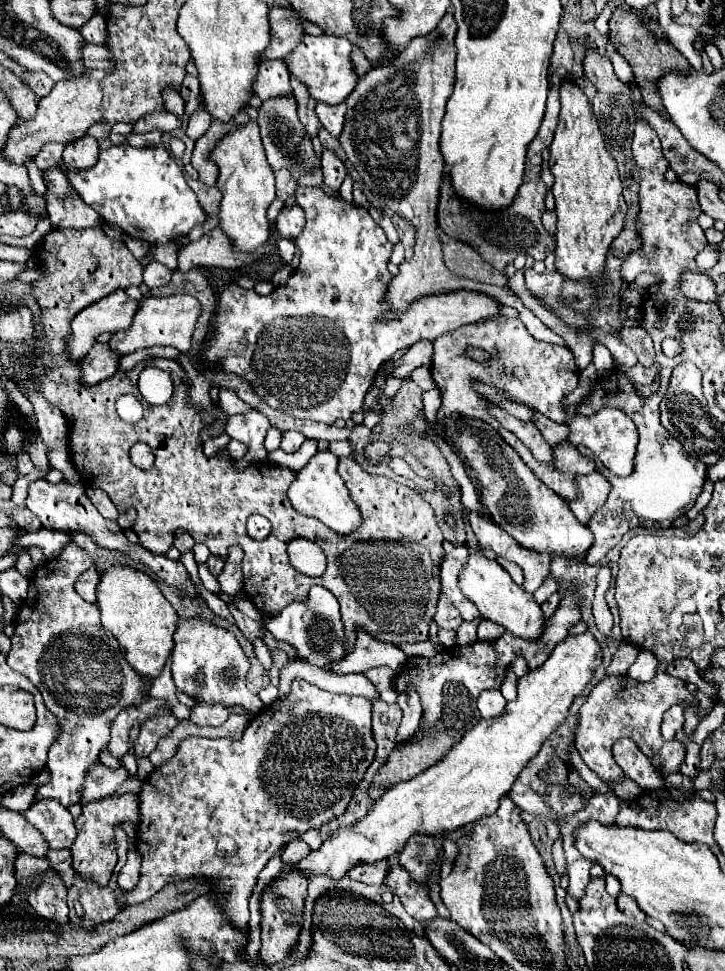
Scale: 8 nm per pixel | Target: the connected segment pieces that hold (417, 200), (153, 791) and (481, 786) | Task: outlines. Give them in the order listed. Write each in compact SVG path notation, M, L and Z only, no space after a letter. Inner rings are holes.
M449 7L431 33L415 37L391 63L373 67L357 81L357 87L345 101L347 115L339 137L341 149L347 153L367 189L387 203L391 211L417 227L415 255L411 261L399 265L399 273L391 279L385 293L393 315L405 313L409 305L421 297L445 295L457 289L475 291L477 287L475 281L455 277L445 269L435 221L435 205L445 171L445 159L439 151L441 121L455 85L455 31L457 23Z
M295 679L291 683L291 693L283 699L273 701L271 705L267 705L265 711L261 711L255 719L251 719L251 723L247 725L243 737L239 741L233 739L203 739L203 737L189 737L187 741L179 743L177 753L163 765L157 767L145 781L143 787L139 791L139 825L137 825L137 853L141 857L141 877L137 881L137 885L131 891L123 891L121 887L115 889L115 899L121 907L133 905L133 903L141 903L149 900L157 891L161 891L165 885L175 883L175 881L183 881L183 879L191 879L191 877L199 877L199 879L209 879L209 891L207 897L213 897L215 901L219 901L221 911L227 913L231 927L235 931L239 931L241 935L247 935L247 925L249 925L249 907L247 901L251 897L251 891L257 883L257 875L265 869L267 861L271 857L277 855L277 851L287 845L291 839L299 837L301 833L309 831L309 829L321 829L327 821L341 817L347 809L347 805L353 799L353 791L359 785L359 781L363 779L367 767L373 763L375 757L375 739L371 733L371 701L365 697L351 697L351 695L333 695L329 691L323 691L303 679Z
M591 631L567 637L567 641L561 641L553 649L551 657L539 669L529 671L529 675L519 679L519 683L517 683L519 699L511 701L507 705L507 713L503 713L503 717L495 717L491 721L481 719L439 763L435 763L433 767L429 767L427 771L417 775L415 779L389 787L375 801L373 809L367 813L365 819L357 821L351 829L335 831L327 841L323 841L323 845L317 851L311 853L311 857L307 857L307 861L299 861L293 867L301 869L307 875L325 873L325 875L331 875L333 879L339 879L359 861L371 863L371 861L379 861L379 859L385 859L385 857L397 853L405 845L407 837L411 837L411 833L435 833L435 837L437 837L443 831L451 831L451 829L463 827L467 823L479 821L487 815L493 815L499 809L501 797L505 797L509 793L511 785L515 783L519 773L525 769L525 765L539 753L541 745L549 739L549 735L555 733L557 727L567 721L569 707L573 705L573 701L579 695L583 695L583 689L593 679L595 669L601 663L603 663L601 645L593 637Z

